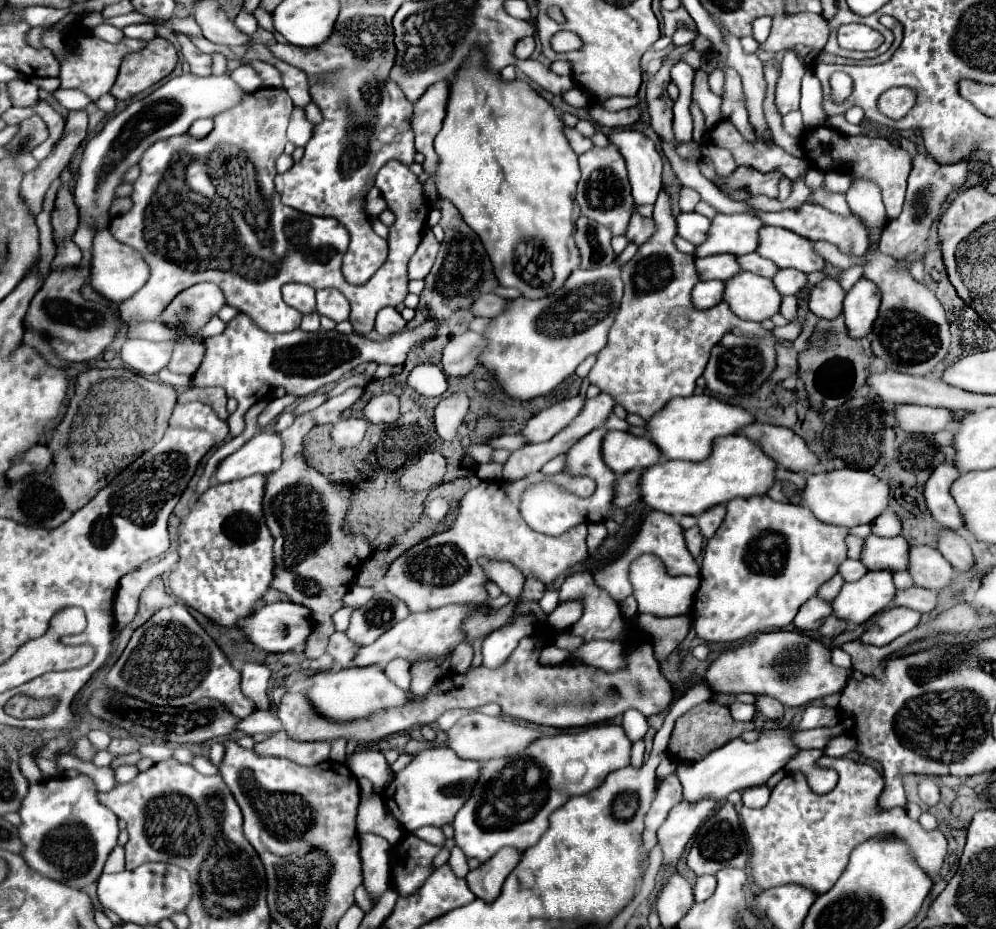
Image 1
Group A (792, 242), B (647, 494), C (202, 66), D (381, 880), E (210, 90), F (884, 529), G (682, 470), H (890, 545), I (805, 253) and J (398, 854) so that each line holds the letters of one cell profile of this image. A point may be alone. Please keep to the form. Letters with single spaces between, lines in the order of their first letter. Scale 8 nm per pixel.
A I
B G
C
D
E
F
H
J

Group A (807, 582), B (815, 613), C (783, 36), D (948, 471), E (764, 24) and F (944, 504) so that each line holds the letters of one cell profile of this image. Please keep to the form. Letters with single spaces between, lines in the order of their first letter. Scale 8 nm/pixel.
A
B
C
D F
E

